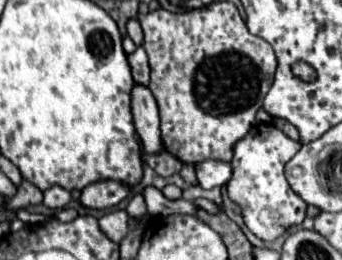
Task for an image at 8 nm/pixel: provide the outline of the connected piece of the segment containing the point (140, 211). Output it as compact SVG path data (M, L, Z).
M137 194L137 196L131 198L131 202L129 202L129 206L127 206L127 212L129 212L129 216L131 216L133 220L139 220L139 218L147 212L145 200L143 200L141 194Z

